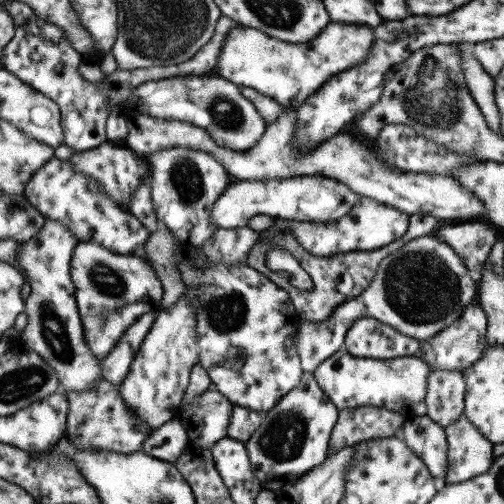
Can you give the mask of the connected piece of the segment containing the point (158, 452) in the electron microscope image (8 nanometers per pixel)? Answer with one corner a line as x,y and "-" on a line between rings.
178,417
172,418
153,430
153,434
144,442
141,451
174,464
182,455
189,440
187,428
181,420

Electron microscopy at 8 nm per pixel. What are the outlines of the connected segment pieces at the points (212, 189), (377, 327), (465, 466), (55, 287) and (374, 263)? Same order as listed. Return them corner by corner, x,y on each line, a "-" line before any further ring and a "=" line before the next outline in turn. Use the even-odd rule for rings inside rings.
172,147
147,158
152,172
152,202
161,226
168,228
180,243
202,244
216,229
210,223
212,205
233,180
218,159
202,149
=
360,318
348,329
343,349
360,358
391,359
417,355
420,342
376,320
=
462,414
444,427
447,437
449,474
442,484
458,484
483,474
495,460
493,445
=
46,217
38,235
19,243
16,255
18,268
31,288
30,295
24,301
28,323
21,338
26,347
30,347
54,368
65,392
88,391
94,389
100,379
104,379
101,361
92,356
92,350
84,338
74,281
71,279
71,258
78,243
76,235
64,224
=
414,213
409,215
409,228
404,236
394,240
390,244
378,248
373,251
352,251
347,253
340,253
324,258
321,256
314,256
306,251
306,248
301,245
293,234
280,234
274,236
272,240
264,240
260,244
256,244
244,264
254,268
263,275
266,275
272,282
275,282
280,288
283,288
290,297
291,303
294,305
300,319
310,321
313,323
326,322
335,308
340,304
357,297
364,292
364,289
372,282
376,269
380,265
380,261
390,255
390,253
398,250
401,245
410,242
412,239
421,238
424,235
433,235
445,224
445,220
438,217
428,215
426,213
-
270,246
278,246
278,248
286,248
288,252
298,260
300,266
310,275
312,284
310,288
302,290
296,288
287,282
286,275
270,270
266,265
266,252

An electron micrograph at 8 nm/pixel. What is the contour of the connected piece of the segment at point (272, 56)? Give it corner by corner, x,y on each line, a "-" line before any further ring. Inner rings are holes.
330,22
318,36
300,44
278,40
256,28
238,26
226,32
215,74
240,88
249,87
273,98
285,108
297,109
328,80
365,62
372,42
374,29
356,24

